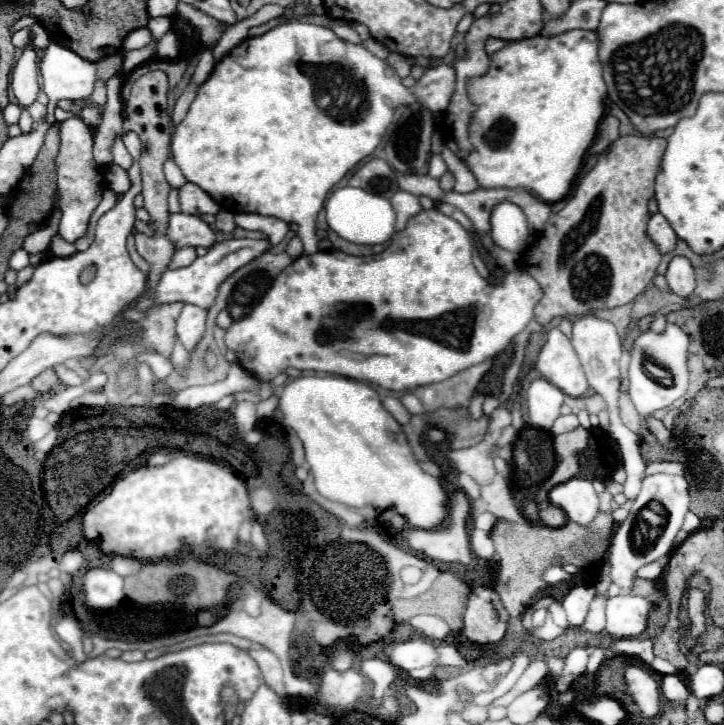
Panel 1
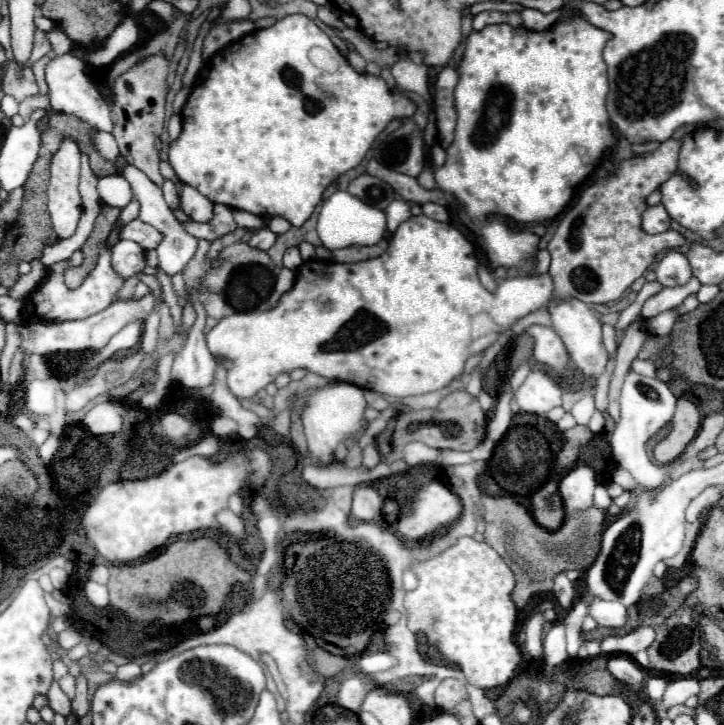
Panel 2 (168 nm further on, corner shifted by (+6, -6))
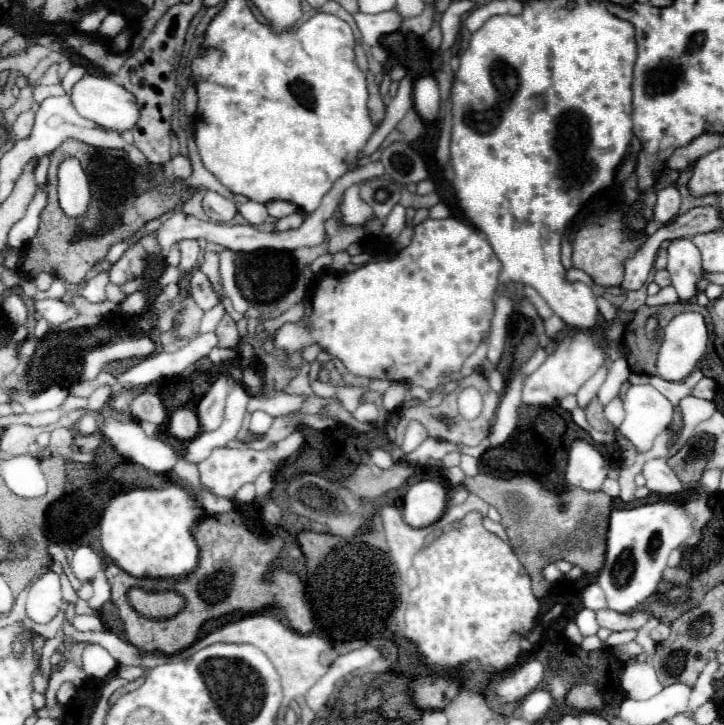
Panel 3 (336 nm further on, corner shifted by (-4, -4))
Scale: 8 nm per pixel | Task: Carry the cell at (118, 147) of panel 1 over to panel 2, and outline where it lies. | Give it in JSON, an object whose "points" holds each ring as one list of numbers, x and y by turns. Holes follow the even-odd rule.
{"points":[[62,54,54,56,48,66,46,66,46,84,48,84,48,96,50,96,50,106,62,114,74,114,94,126,96,130,112,132,112,118,110,118,110,106,104,102,96,86,86,74,86,62,82,58,76,58,74,54]]}

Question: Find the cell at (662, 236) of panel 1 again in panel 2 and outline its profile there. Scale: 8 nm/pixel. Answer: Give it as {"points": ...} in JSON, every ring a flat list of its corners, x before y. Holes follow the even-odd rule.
{"points":[[652,206,652,208,646,208,644,216,642,216,642,228,644,232,648,234,660,234,660,232,666,232,670,228,670,216,666,214,664,206]]}

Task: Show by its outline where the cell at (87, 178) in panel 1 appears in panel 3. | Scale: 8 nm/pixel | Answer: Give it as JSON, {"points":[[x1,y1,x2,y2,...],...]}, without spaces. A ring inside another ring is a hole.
{"points":[[66,158,58,170,58,196,62,210,76,218,82,216,90,202,90,186,86,172,76,158]]}

